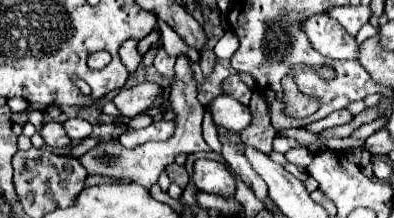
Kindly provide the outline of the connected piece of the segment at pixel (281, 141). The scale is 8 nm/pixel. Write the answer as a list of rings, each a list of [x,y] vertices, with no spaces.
[[[277,136],[275,142],[273,142],[273,150],[275,152],[281,152],[281,154],[287,154],[291,148],[299,148],[301,144],[293,138],[287,138],[287,136]]]

